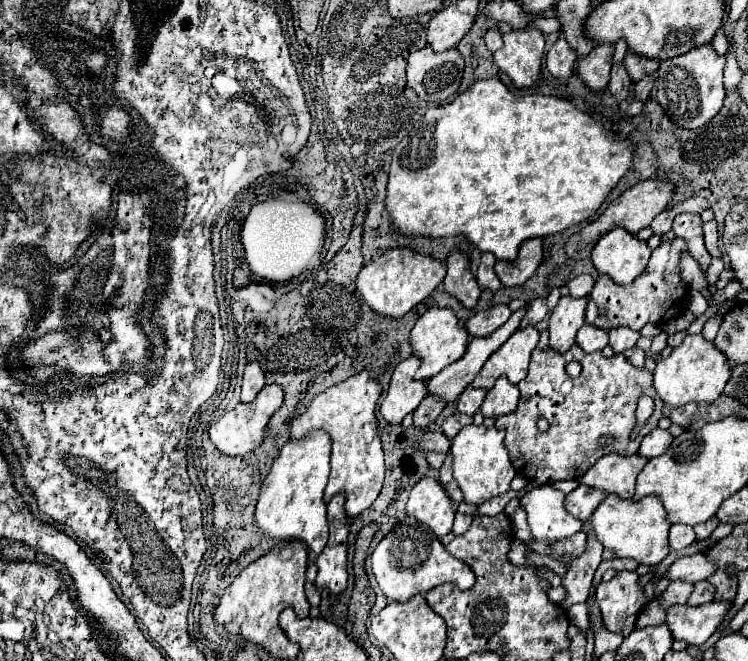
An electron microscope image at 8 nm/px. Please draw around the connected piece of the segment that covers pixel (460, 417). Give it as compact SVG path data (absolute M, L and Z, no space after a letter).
M453 413L453 415L449 415L445 421L443 421L443 433L445 433L445 437L447 439L453 439L465 425L469 425L469 423L473 423L473 419L469 417L469 415L463 415L463 413Z

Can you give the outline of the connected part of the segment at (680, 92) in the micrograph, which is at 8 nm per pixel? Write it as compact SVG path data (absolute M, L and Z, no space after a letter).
M711 45L695 47L685 55L661 61L657 69L657 101L665 113L683 129L697 129L713 119L723 107L725 89L723 89L723 67L725 57L719 57Z

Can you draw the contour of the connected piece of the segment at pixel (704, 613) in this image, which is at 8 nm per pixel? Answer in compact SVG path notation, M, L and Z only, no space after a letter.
M713 601L701 607L671 605L667 607L667 625L675 639L703 645L717 631L731 607L731 601Z

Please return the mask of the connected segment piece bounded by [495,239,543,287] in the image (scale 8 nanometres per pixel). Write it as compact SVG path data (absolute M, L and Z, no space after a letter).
M527 239L521 243L515 261L497 261L495 273L507 287L523 285L539 267L541 257L543 257L541 239Z

